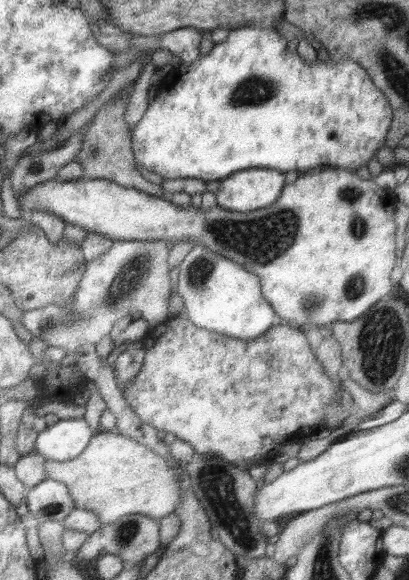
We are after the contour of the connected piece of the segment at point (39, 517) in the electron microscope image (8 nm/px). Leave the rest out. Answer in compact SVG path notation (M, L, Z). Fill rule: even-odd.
M51 478L32 489L27 503L36 525L51 520L65 522L78 510L70 487L65 482Z

